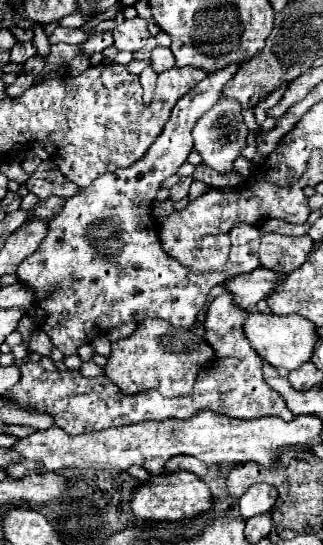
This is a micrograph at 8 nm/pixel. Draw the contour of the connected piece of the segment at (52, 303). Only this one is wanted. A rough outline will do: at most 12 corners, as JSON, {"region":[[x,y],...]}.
{"region":[[238,64],[176,102],[156,144],[68,198],[18,282],[64,356],[124,322],[196,326],[258,266],[222,270],[164,252],[152,204]]}

